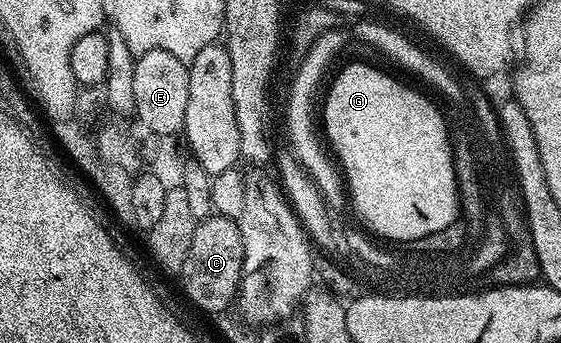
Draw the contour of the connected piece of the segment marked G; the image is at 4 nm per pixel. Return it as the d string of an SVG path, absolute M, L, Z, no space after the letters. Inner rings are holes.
M351 62L332 80L327 90L327 103L321 106L321 126L327 129L338 165L341 170L343 165L347 173L347 186L351 189L351 202L356 212L380 239L417 241L456 221L461 199L456 187L447 123L445 115L425 95L410 90L405 83L375 66Z

